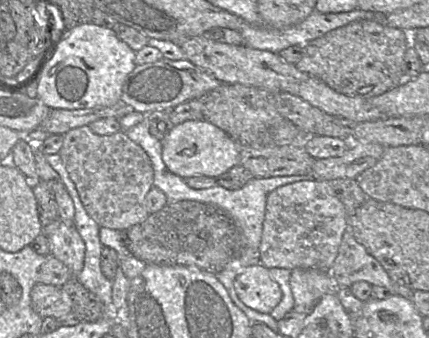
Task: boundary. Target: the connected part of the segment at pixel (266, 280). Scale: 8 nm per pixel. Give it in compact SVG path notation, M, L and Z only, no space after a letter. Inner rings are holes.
M255 261L234 281L235 291L243 304L263 314L270 314L282 298L281 289L268 270Z

